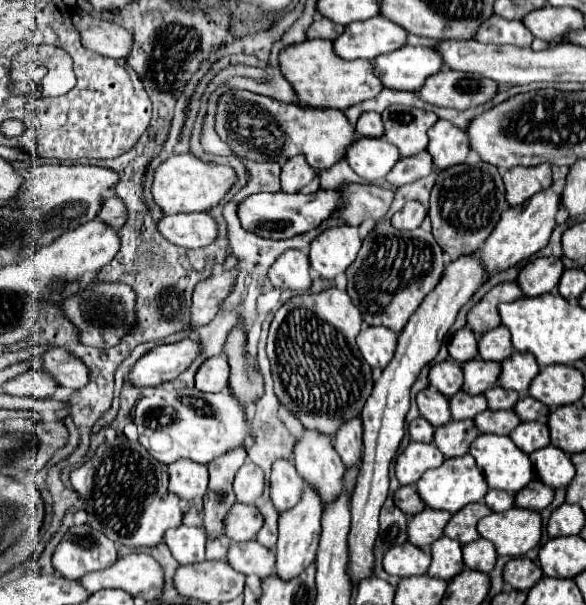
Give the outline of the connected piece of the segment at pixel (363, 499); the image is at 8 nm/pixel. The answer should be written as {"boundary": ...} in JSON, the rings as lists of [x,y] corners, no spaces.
{"boundary":[[[478,253],[462,255],[462,259],[454,259],[446,265],[446,271],[438,281],[438,287],[434,287],[434,291],[426,295],[422,307],[418,307],[418,311],[410,317],[410,323],[400,333],[396,353],[388,363],[388,367],[384,369],[380,381],[374,385],[374,391],[362,409],[360,417],[364,423],[364,453],[362,453],[360,477],[352,497],[352,531],[348,537],[350,579],[354,587],[362,579],[372,577],[372,567],[374,567],[372,545],[378,535],[378,513],[388,495],[390,461],[396,455],[396,449],[404,437],[404,417],[410,409],[410,387],[416,381],[420,369],[436,357],[440,343],[448,333],[448,329],[452,327],[460,307],[470,301],[474,291],[484,283],[484,277],[486,277],[486,267],[482,267],[482,259]]]}

